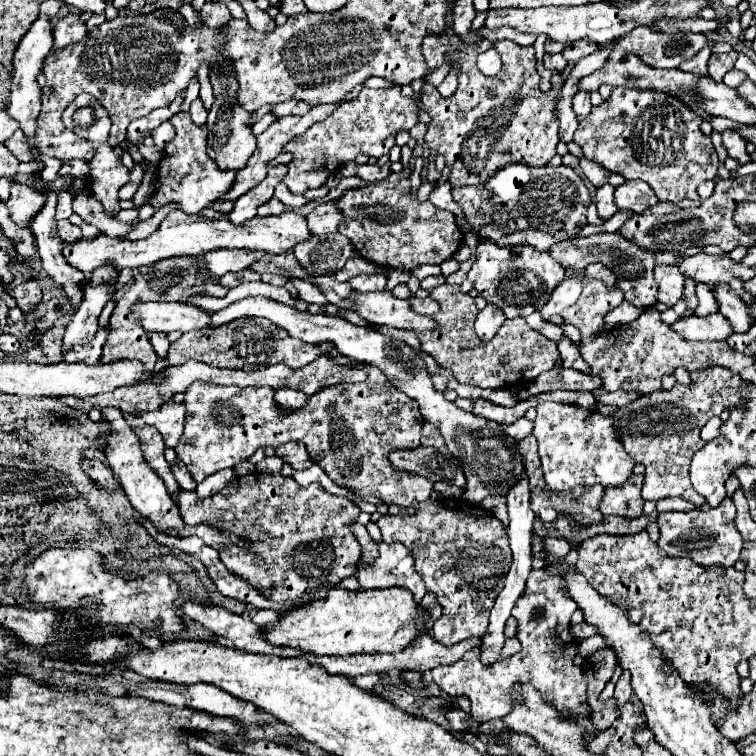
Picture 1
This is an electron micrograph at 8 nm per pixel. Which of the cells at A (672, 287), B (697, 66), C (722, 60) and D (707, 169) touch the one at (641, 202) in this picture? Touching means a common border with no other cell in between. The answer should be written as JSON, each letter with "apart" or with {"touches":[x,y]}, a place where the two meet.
{"A":"apart","B":"apart","C":"apart","D":{"touches":[648,184]}}

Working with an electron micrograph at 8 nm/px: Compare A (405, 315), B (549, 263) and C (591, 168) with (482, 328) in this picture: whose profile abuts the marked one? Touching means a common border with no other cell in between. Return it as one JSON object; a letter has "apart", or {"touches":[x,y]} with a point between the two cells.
{"A":"apart","B":{"touches":[499,309]},"C":"apart"}

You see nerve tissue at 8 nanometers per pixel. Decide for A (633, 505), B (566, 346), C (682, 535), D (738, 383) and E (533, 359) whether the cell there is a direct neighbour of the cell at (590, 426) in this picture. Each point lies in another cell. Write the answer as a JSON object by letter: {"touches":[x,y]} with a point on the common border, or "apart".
{"A":{"touches":[621,484]},"B":"apart","C":"apart","D":{"touches":[621,441]},"E":"apart"}

